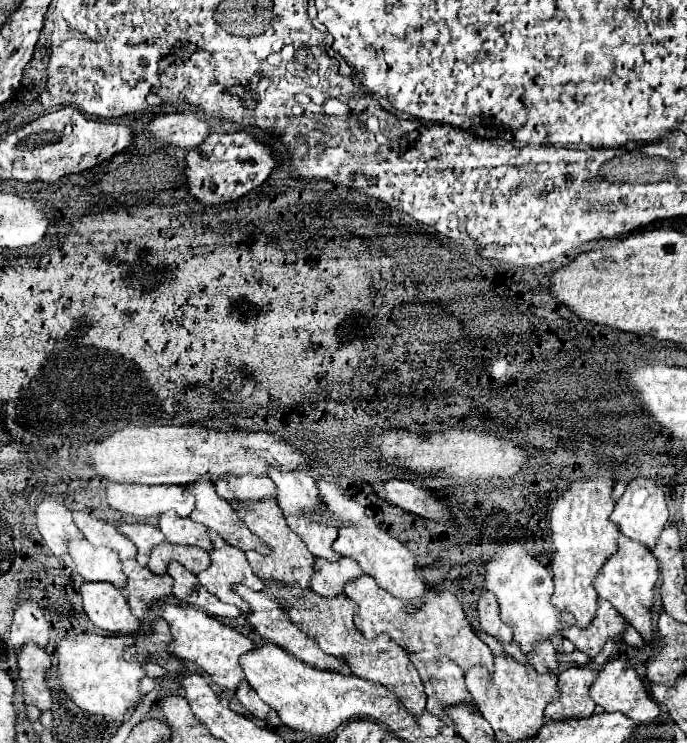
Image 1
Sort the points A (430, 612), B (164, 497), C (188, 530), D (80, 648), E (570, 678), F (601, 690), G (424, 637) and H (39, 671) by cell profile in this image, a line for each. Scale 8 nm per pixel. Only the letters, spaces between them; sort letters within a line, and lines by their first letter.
A G
B
C
D
E
F
H

